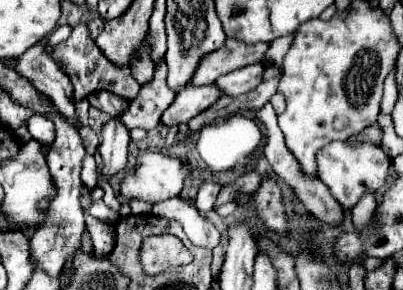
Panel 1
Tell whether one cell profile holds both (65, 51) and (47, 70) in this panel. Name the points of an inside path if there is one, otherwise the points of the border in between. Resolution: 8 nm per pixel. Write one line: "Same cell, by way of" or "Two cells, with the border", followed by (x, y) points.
Two cells, with the border (51, 53), (51, 57), (60, 67), (60, 70), (63, 70), (64, 74), (70, 77), (73, 86), (73, 101), (75, 103)

